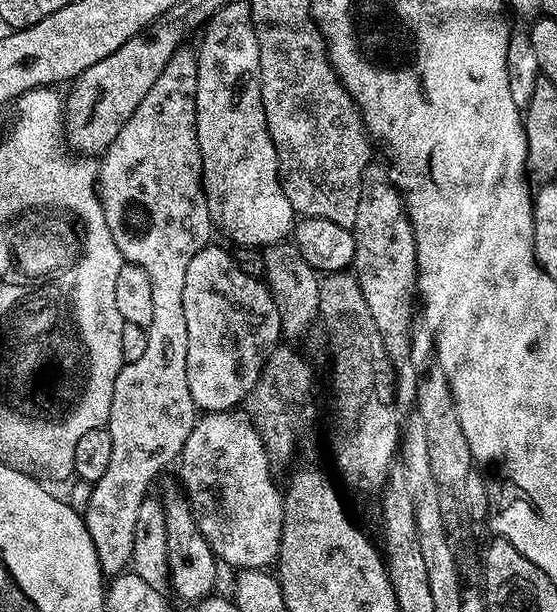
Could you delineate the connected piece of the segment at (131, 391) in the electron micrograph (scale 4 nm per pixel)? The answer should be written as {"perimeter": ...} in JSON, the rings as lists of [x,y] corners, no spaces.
{"perimeter":[[[186,48],[175,50],[164,71],[160,71],[156,83],[152,83],[152,91],[140,99],[140,107],[136,107],[124,127],[120,127],[120,133],[112,139],[98,161],[96,188],[112,243],[120,251],[123,262],[142,268],[152,289],[152,317],[144,326],[142,354],[135,361],[123,364],[111,389],[111,403],[104,426],[110,433],[108,467],[104,467],[104,475],[93,482],[91,489],[94,490],[84,508],[86,530],[96,549],[99,567],[106,575],[117,575],[129,566],[136,511],[151,490],[153,477],[181,458],[182,448],[196,420],[196,410],[186,383],[188,337],[184,327],[182,291],[184,271],[188,263],[192,263],[192,255],[211,244],[212,222],[202,190],[202,156],[196,135],[198,59],[193,48]]]}

